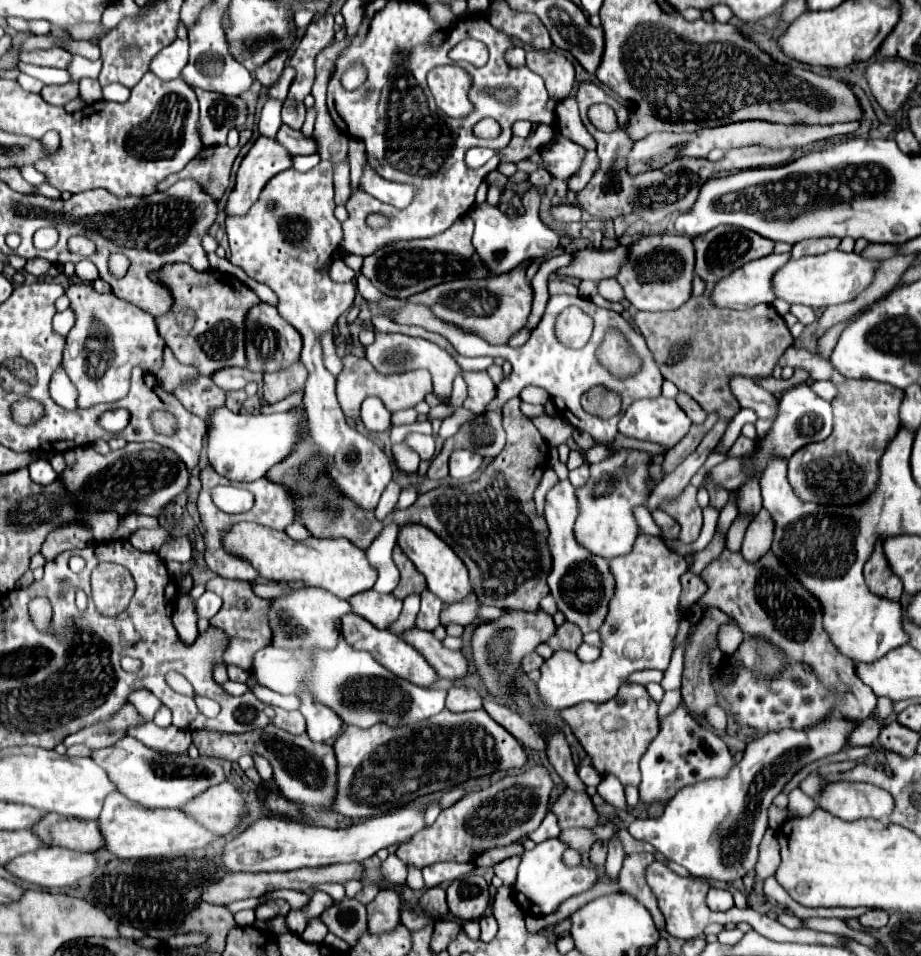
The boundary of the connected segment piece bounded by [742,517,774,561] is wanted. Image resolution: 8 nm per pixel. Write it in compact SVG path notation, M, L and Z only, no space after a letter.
M754 517L752 523L750 523L748 529L746 529L746 535L744 535L742 555L744 555L748 561L760 559L766 551L770 551L772 535L774 535L774 533L758 533L758 523L756 523L756 517Z

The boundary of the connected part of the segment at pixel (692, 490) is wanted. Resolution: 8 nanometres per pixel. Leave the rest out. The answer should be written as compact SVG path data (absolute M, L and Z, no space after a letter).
M688 485L686 491L676 499L676 503L674 501L664 503L662 507L668 515L672 515L680 523L680 527L682 527L680 541L690 543L700 535L700 525L702 525L700 513L702 513L702 509L696 501L696 487L694 485Z

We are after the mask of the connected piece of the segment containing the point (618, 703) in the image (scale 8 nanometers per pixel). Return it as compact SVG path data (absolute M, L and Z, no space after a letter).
M624 685L616 697L600 705L580 703L562 709L560 719L572 727L576 739L592 759L592 767L600 775L614 775L622 785L640 785L638 763L658 733L658 703L648 695L644 685Z

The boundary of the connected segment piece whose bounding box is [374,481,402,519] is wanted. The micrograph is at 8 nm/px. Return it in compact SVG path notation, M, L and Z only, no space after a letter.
M390 481L388 483L388 487L384 489L384 493L380 497L380 503L376 507L376 513L374 513L378 519L384 519L390 511L394 511L394 507L398 503L398 497L400 497L400 491L402 491L400 483L396 483L396 481Z

